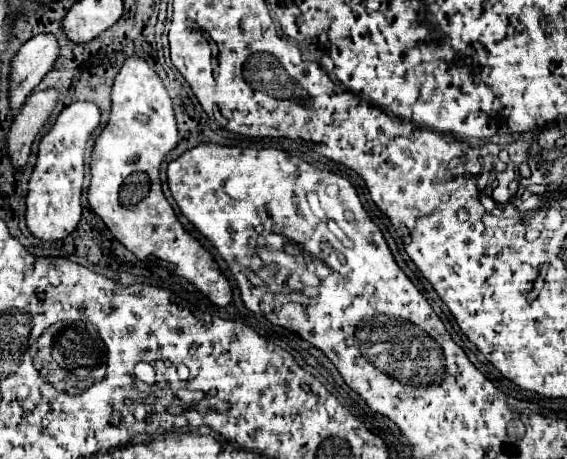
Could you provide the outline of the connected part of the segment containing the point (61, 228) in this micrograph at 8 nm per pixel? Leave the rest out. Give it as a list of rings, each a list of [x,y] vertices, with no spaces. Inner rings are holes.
[[[77,101],[67,105],[51,131],[41,139],[37,161],[29,179],[27,191],[27,211],[25,223],[27,229],[41,241],[57,241],[65,239],[77,227],[81,219],[81,191],[83,191],[83,177],[85,177],[85,145],[93,129],[99,125],[99,109],[93,103]]]

